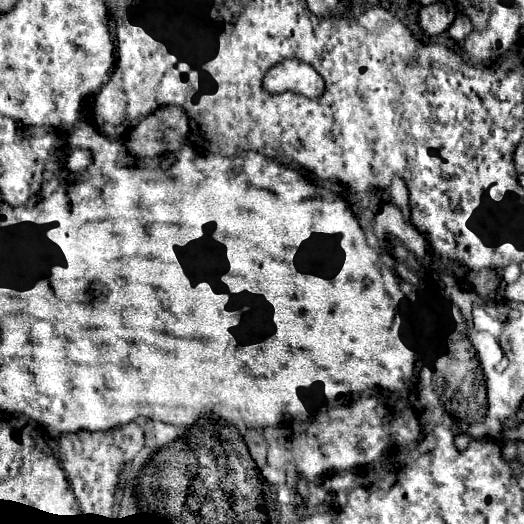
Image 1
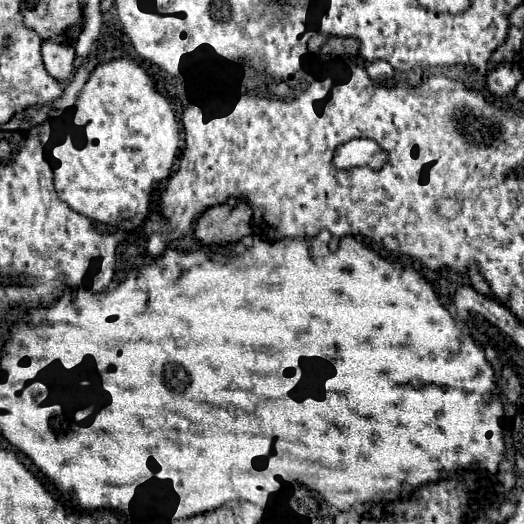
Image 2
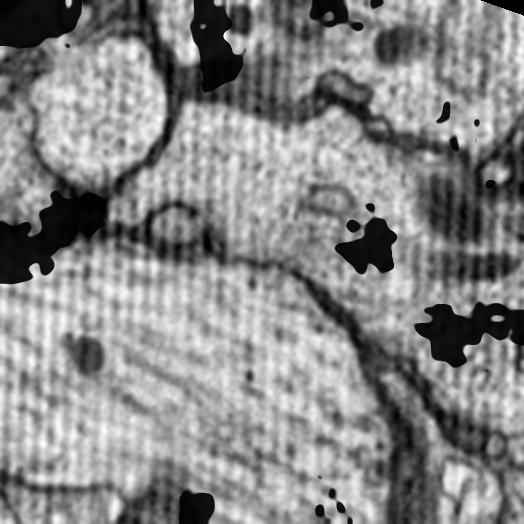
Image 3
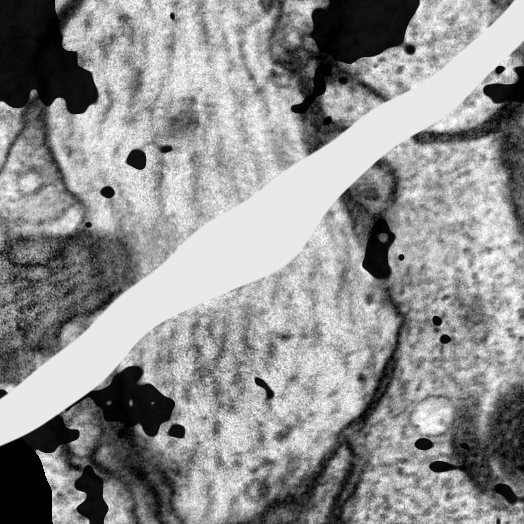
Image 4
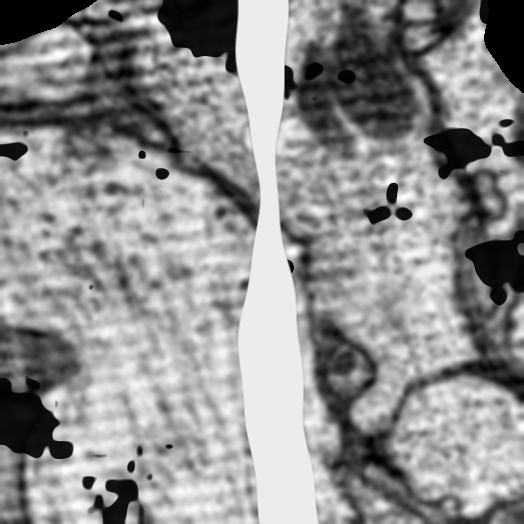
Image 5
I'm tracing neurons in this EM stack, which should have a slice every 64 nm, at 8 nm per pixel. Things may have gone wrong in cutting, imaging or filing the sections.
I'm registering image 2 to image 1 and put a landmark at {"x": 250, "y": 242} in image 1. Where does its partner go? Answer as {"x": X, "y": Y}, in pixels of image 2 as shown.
{"x": 327, "y": 321}

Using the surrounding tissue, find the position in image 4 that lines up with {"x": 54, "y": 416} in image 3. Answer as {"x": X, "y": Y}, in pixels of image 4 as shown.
{"x": 116, "y": 127}

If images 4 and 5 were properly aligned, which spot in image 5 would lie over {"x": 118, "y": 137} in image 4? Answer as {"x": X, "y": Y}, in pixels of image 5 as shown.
{"x": 94, "y": 464}

